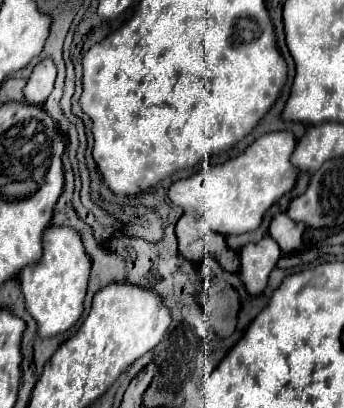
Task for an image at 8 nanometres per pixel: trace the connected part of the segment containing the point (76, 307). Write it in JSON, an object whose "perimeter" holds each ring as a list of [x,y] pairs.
{"perimeter":[[[48,227],[42,237],[42,247],[42,259],[20,271],[20,289],[28,313],[38,323],[38,333],[52,337],[70,329],[84,311],[82,303],[90,277],[90,257],[84,251],[80,235],[70,227]]]}

